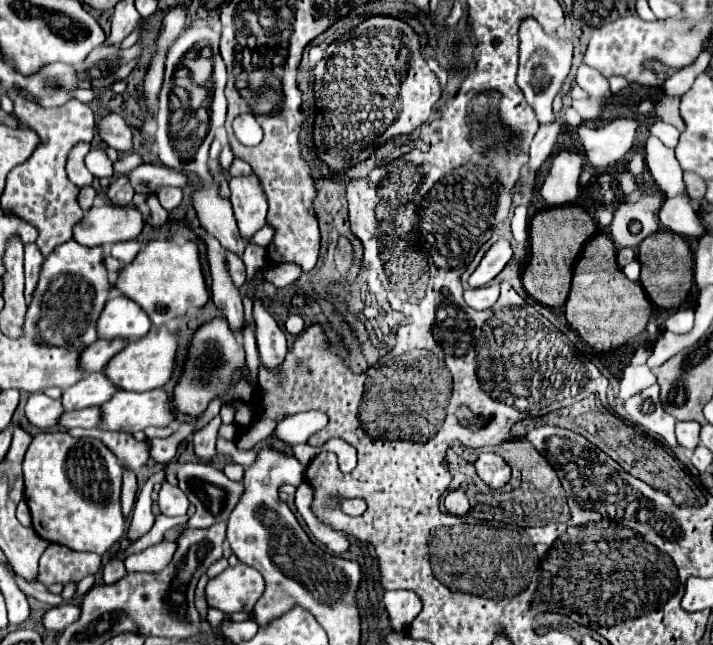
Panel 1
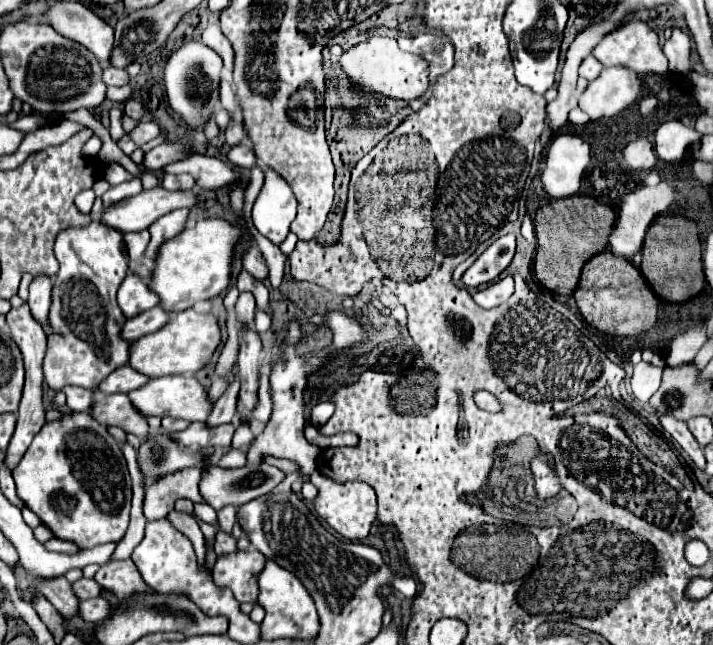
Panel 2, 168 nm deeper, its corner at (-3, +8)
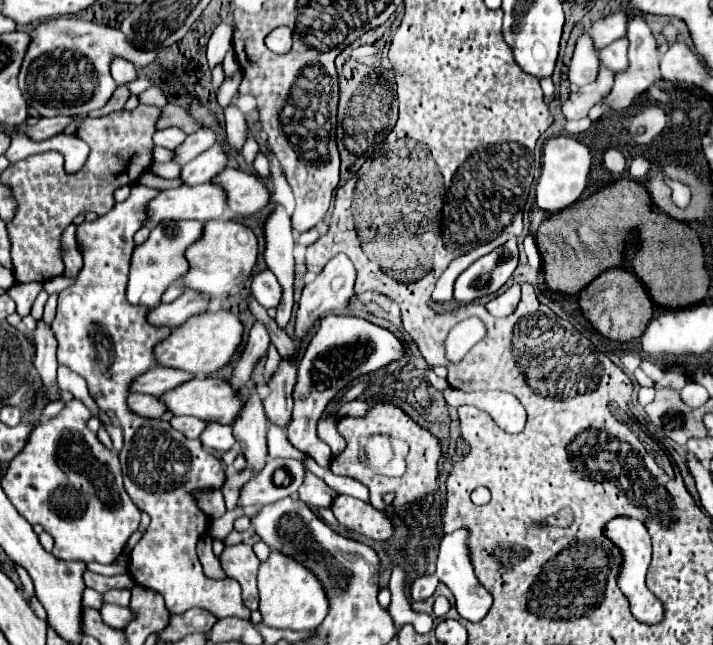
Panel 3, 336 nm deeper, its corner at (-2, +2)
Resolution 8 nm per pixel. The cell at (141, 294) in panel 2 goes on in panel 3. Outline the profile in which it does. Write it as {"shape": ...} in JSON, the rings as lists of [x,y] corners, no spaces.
{"shape":[[[177,220],[177,222],[161,222],[157,224],[147,242],[137,246],[133,250],[131,258],[131,272],[129,272],[129,284],[127,284],[127,300],[135,306],[147,306],[155,308],[161,302],[161,294],[165,288],[187,272],[189,264],[185,260],[185,248],[193,244],[203,232],[203,224],[197,220]]]}

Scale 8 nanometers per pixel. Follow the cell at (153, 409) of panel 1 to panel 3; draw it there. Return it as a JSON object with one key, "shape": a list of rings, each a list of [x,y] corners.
{"shape":[[[193,378],[189,384],[179,384],[173,392],[165,392],[159,400],[165,400],[167,412],[173,416],[197,416],[205,422],[219,422],[219,424],[233,424],[235,416],[239,414],[245,396],[237,396],[225,380],[219,378]]]}

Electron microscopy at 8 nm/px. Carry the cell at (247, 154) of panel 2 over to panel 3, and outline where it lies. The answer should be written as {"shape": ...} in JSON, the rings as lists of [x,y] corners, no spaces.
{"shape":[[[229,104],[229,108],[225,110],[225,134],[227,134],[227,144],[233,152],[241,152],[249,134],[249,128],[245,124],[243,114],[237,110],[235,104]]]}

